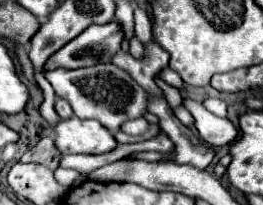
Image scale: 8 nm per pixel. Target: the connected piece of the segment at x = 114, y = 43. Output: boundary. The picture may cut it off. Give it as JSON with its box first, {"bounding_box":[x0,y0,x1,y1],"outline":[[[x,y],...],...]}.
{"bounding_box":[44,21,124,69],"outline":[[[110,21],[108,25],[90,25],[84,33],[80,33],[80,37],[74,37],[68,45],[64,45],[60,53],[54,53],[44,69],[54,69],[60,65],[66,69],[78,69],[110,63],[120,51],[122,39],[124,33],[118,21]]]}

